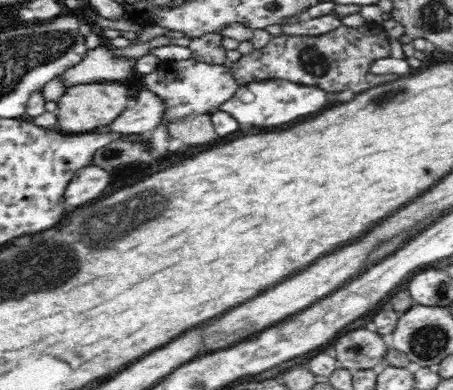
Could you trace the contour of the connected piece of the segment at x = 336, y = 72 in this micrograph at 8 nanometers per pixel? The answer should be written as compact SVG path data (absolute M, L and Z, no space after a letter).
M369 22L359 27L343 25L317 36L281 34L279 37L272 37L262 49L255 49L252 54L242 56L237 64L229 65L229 67L241 85L255 81L280 79L302 85L307 84L307 86L317 86L325 92L343 92L343 90L363 92L373 86L399 78L395 74L377 76L370 71L373 62L391 58L390 43L391 40L381 31L381 27L377 26L377 30L375 30Z

